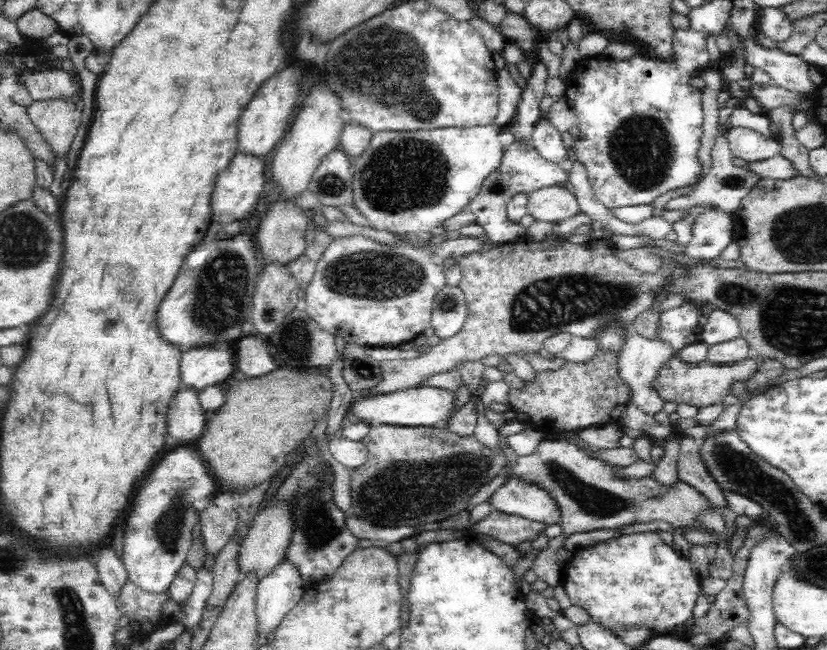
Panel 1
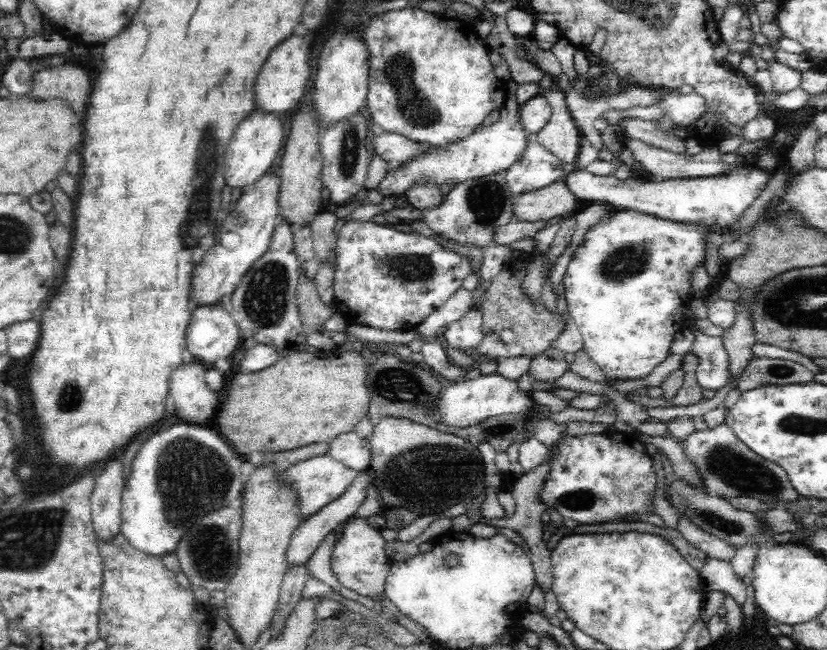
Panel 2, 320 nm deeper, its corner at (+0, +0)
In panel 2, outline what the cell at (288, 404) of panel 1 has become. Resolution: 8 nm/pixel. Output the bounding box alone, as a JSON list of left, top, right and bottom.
[214,349,370,467]

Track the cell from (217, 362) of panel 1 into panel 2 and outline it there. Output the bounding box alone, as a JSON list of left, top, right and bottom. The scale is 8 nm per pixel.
[185,305,243,369]

